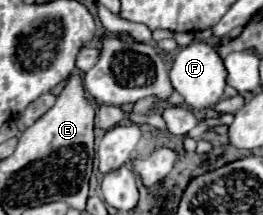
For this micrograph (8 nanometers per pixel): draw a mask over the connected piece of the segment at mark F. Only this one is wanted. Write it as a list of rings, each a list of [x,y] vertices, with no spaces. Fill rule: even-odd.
[[[192,42],[190,46],[182,48],[176,56],[174,56],[174,64],[170,68],[170,82],[174,86],[174,90],[178,90],[184,98],[184,104],[192,110],[202,110],[202,108],[210,108],[216,102],[222,100],[224,94],[224,86],[226,86],[226,68],[224,62],[218,54],[218,50],[206,42]]]

